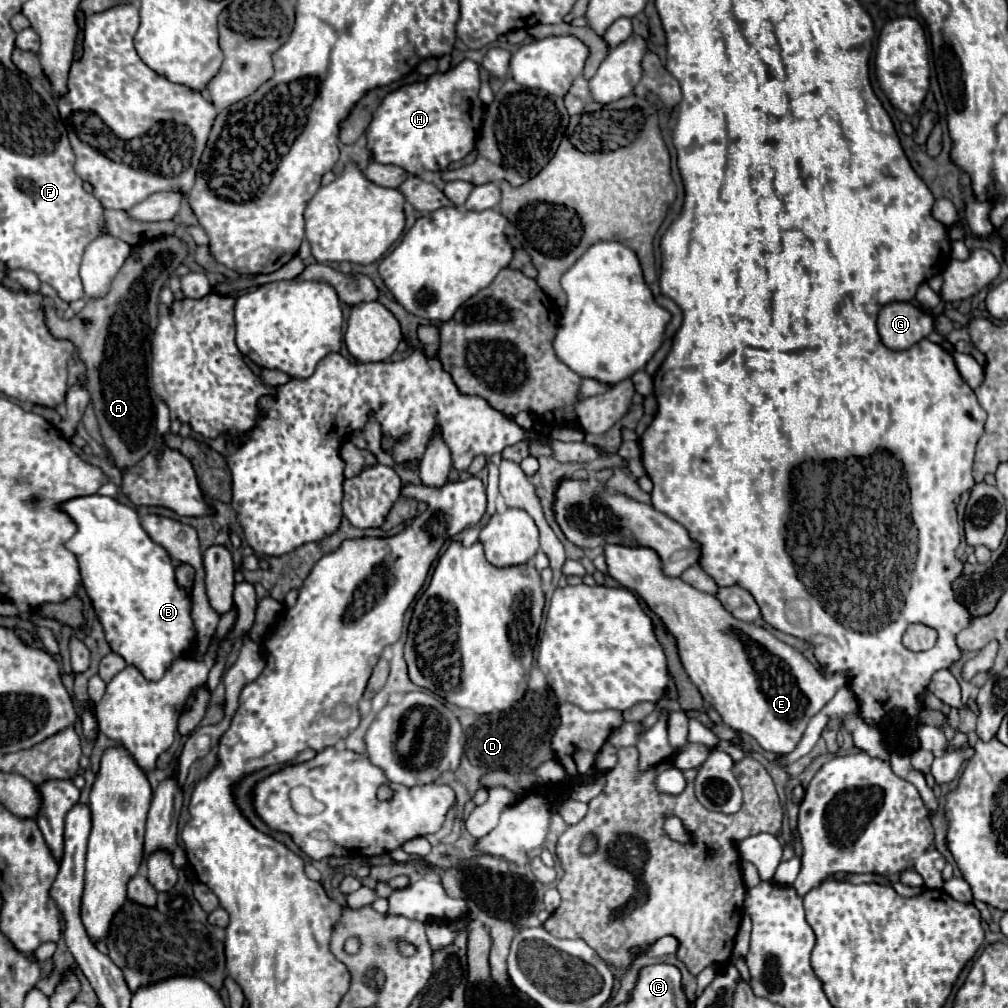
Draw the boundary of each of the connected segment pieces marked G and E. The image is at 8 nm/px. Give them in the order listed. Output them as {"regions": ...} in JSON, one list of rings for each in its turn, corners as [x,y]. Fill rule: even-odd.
{"regions":[[[[912,302],[886,304],[878,314],[878,332],[892,350],[906,350],[934,330],[932,318]]],[[[608,546],[604,556],[608,564],[608,574],[626,590],[636,592],[646,602],[646,606],[660,616],[666,630],[676,638],[684,670],[692,684],[700,690],[704,702],[708,702],[722,716],[722,722],[726,726],[736,732],[750,734],[764,750],[774,754],[790,754],[800,742],[810,718],[822,710],[822,706],[836,694],[840,686],[846,686],[844,676],[836,674],[830,680],[824,678],[800,652],[774,638],[768,630],[756,624],[736,620],[722,608],[716,596],[700,592],[684,584],[680,578],[664,576],[660,558],[654,550]]]]}

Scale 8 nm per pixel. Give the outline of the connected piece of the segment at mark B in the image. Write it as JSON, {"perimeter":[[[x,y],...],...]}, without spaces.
{"perimeter":[[[84,496],[64,504],[64,510],[72,516],[78,530],[66,542],[66,548],[76,554],[82,574],[82,584],[92,600],[92,606],[100,618],[106,634],[106,642],[112,652],[122,656],[126,664],[138,668],[148,680],[160,680],[174,660],[180,658],[180,648],[194,648],[196,630],[192,620],[192,600],[184,588],[176,582],[174,566],[168,552],[150,540],[140,524],[134,508],[108,498],[108,496]]]}

